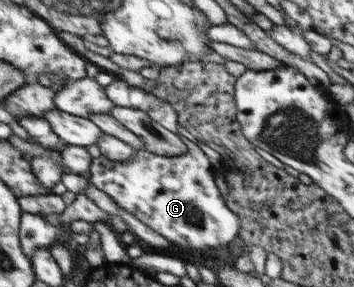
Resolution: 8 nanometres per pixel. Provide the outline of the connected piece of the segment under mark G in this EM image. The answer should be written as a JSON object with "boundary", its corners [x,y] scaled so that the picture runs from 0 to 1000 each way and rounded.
{"boundary":[[[503,463],[531,530],[500,547],[460,547],[418,526],[384,526],[379,554],[339,568],[288,537],[260,554],[251,631],[308,679],[345,728],[483,847],[588,875],[661,840],[678,805],[678,756],[627,690],[605,634],[607,589],[573,526]]]}

